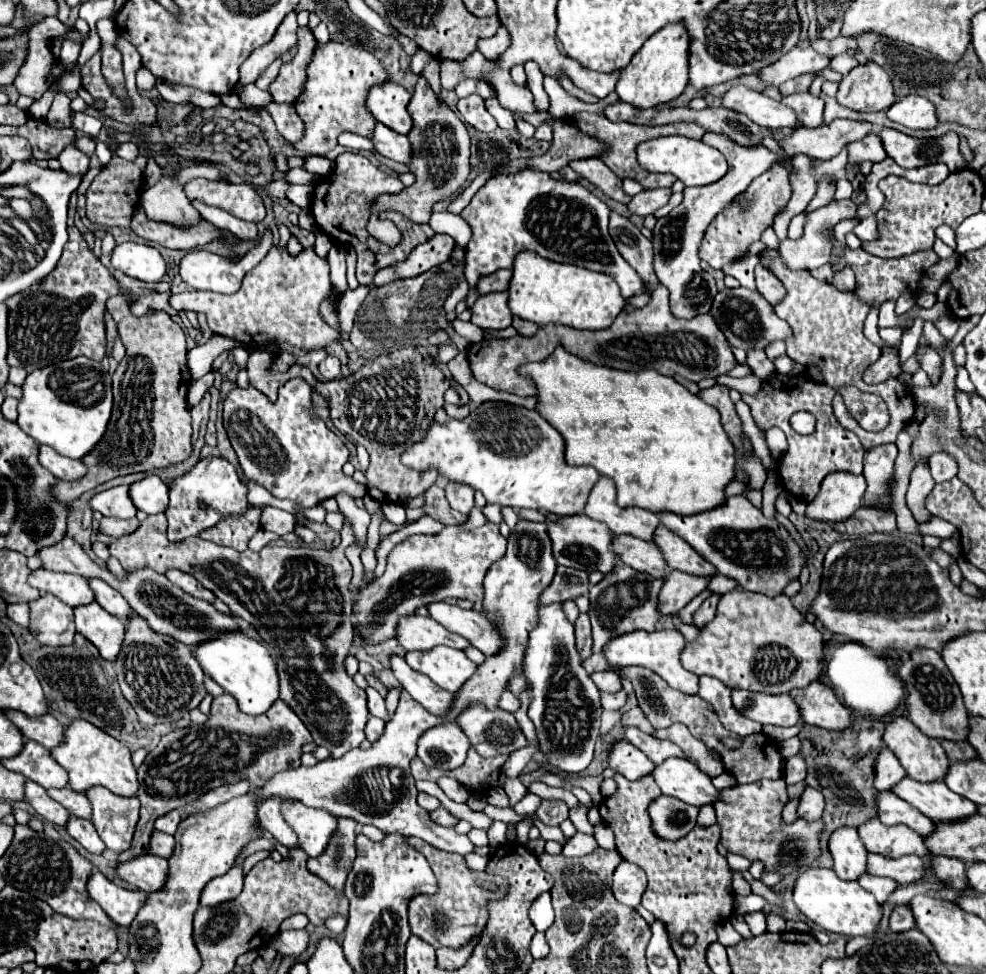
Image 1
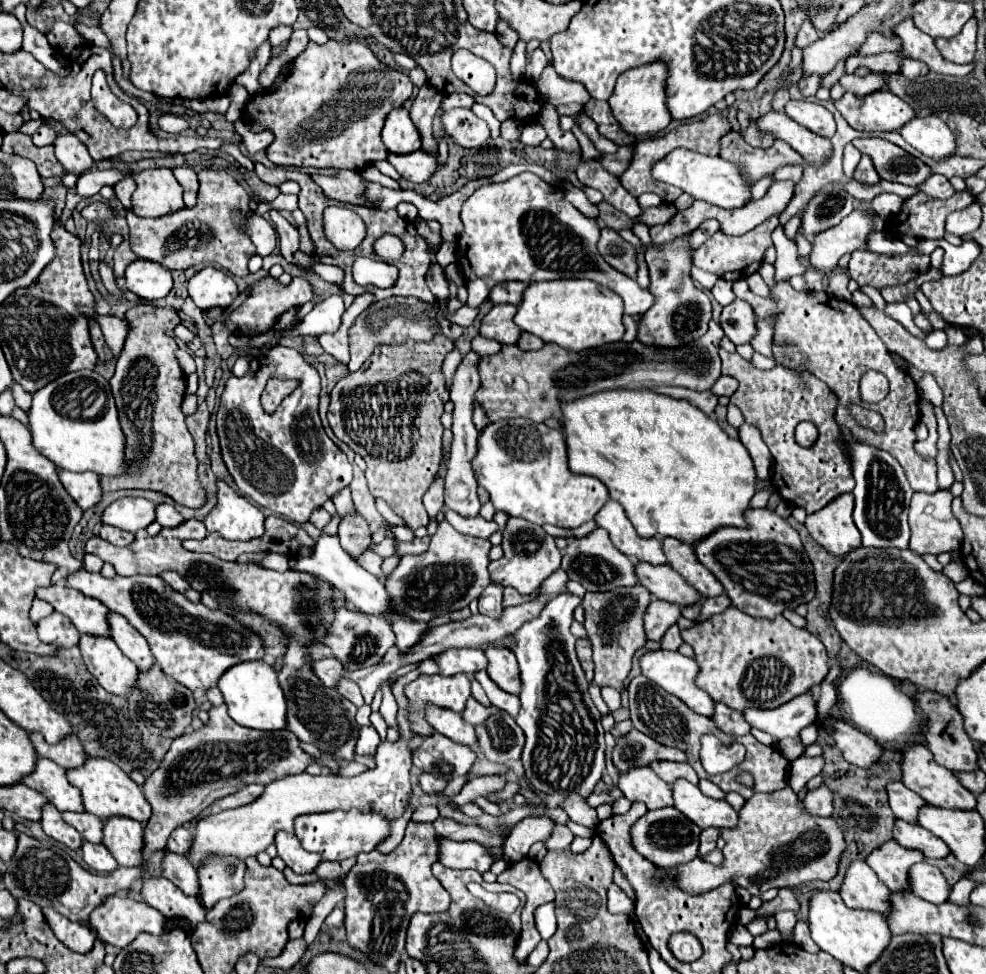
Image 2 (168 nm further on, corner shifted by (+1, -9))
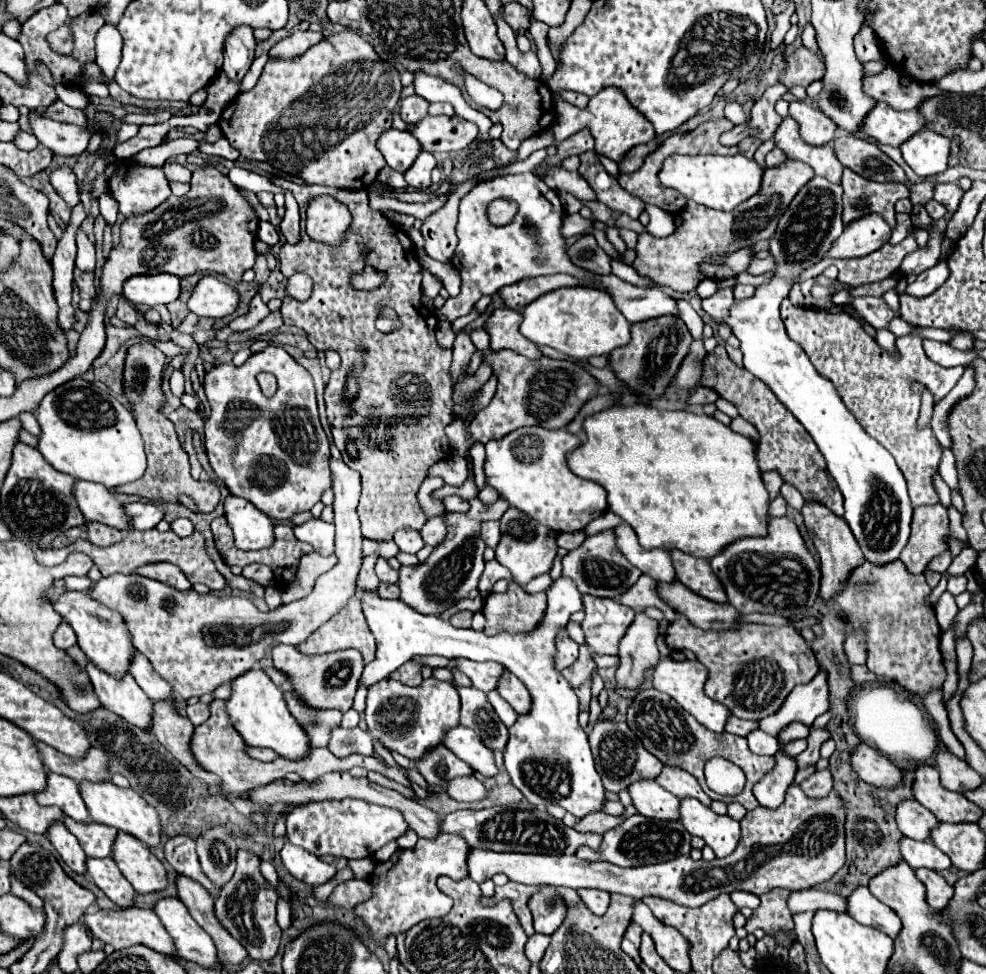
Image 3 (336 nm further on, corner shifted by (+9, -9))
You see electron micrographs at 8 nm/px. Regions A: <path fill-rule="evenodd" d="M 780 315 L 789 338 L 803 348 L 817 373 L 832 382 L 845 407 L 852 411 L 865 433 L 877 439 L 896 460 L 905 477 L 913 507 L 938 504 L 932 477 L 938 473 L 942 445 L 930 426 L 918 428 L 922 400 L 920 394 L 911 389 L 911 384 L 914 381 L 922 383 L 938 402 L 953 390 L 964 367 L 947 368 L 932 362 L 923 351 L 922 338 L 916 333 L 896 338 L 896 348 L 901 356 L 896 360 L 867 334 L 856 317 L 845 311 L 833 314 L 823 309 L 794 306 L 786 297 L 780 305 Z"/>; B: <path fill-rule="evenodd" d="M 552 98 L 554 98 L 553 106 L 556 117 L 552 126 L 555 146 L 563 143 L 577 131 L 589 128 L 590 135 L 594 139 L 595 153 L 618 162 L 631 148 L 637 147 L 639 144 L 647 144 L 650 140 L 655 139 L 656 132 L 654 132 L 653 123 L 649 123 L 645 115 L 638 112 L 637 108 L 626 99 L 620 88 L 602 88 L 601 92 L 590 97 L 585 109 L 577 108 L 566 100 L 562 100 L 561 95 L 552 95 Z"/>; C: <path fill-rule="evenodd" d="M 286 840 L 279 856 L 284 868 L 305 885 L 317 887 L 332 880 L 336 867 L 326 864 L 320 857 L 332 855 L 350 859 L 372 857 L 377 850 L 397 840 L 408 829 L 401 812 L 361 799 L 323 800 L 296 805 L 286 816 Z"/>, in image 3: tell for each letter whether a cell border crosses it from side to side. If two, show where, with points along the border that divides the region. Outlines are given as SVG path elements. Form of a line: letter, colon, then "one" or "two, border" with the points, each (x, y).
A: one
B: one
C: two, border (286, 839), (303, 847), (319, 857)

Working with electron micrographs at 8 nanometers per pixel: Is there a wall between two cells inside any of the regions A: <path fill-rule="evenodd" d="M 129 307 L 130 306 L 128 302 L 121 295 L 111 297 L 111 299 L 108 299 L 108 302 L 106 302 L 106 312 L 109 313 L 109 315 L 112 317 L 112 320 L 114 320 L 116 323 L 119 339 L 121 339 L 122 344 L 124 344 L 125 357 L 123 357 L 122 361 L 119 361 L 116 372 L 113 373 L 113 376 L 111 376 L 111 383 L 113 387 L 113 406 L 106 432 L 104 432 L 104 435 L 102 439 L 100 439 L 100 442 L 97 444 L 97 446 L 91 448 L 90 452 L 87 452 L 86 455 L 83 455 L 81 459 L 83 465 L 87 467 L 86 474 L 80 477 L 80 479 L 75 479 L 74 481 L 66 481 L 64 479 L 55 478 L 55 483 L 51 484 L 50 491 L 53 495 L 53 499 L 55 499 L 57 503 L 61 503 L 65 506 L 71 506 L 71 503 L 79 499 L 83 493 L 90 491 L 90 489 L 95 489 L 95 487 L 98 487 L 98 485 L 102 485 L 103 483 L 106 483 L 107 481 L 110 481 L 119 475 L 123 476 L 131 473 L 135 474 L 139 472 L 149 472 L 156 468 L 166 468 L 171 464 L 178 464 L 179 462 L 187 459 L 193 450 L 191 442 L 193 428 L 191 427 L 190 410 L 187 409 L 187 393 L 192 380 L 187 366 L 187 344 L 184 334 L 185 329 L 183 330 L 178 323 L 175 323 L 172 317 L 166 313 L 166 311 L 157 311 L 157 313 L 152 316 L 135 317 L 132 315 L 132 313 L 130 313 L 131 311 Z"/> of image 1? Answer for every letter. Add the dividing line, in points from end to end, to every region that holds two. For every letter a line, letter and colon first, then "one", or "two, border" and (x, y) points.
A: one

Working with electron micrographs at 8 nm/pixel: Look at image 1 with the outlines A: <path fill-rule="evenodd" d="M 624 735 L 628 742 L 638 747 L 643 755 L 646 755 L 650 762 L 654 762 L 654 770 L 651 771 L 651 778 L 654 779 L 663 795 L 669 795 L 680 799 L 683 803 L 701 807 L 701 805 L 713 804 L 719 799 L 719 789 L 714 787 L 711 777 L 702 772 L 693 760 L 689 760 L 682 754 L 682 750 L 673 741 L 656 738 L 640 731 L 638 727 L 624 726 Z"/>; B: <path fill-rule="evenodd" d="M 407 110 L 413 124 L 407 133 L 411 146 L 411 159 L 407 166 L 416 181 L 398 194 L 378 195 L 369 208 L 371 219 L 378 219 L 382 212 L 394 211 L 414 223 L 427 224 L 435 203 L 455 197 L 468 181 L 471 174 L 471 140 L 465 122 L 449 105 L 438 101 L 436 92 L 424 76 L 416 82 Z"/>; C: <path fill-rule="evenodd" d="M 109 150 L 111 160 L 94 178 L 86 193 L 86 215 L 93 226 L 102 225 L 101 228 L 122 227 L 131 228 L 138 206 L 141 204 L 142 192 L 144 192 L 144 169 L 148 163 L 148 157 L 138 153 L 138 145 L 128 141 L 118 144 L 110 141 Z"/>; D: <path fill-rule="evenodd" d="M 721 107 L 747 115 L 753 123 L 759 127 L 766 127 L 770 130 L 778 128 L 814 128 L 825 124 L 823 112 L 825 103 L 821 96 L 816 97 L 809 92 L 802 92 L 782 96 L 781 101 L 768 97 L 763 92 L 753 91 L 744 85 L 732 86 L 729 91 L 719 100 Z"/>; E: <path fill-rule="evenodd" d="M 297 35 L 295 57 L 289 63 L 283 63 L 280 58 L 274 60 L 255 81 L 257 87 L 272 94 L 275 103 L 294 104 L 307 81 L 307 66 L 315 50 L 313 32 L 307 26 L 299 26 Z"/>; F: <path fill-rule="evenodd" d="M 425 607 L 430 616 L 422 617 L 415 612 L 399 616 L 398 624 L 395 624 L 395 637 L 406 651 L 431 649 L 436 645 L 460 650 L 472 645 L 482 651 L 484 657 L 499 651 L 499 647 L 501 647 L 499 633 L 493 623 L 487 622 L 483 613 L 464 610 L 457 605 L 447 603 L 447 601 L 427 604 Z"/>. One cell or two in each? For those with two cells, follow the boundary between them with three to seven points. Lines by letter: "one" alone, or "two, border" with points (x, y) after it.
A: two, border (685, 757), (670, 756), (655, 764)
B: one
C: two, border (119, 145), (116, 151), (123, 158), (134, 160), (139, 154)
D: two, border (780, 101), (793, 112), (800, 125)
E: two, border (283, 63), (279, 68), (278, 74), (266, 89)
F: two, border (430, 616), (448, 630), (460, 634), (471, 644)

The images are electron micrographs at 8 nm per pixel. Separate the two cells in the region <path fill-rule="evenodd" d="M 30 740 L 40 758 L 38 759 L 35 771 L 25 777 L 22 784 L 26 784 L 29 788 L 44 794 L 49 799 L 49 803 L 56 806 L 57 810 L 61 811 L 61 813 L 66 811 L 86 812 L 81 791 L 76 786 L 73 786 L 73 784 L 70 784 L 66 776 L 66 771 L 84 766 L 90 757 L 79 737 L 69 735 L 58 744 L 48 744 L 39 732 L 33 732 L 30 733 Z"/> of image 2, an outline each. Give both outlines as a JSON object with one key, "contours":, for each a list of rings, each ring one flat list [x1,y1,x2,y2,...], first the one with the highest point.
{"contours":[[[33,732,30,740,40,758,52,760,65,771,84,766,90,757,76,735,69,735,58,744,48,744,39,732]],[[39,758,35,771,22,784,44,794,61,813,86,812,81,791,67,780,66,771,48,758]]]}

